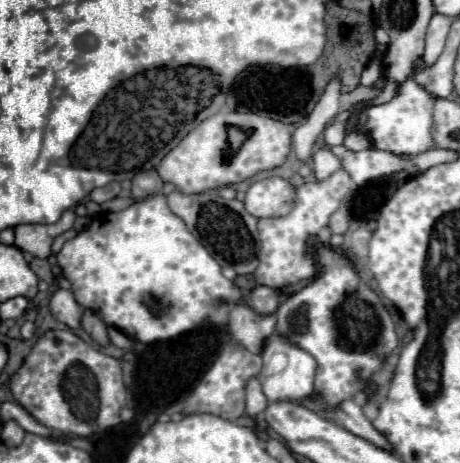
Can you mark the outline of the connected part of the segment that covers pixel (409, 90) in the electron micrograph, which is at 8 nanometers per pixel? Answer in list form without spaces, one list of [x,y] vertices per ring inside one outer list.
[[[408,78],[398,86],[396,96],[380,106],[370,106],[364,114],[364,122],[360,124],[366,136],[370,138],[372,150],[384,150],[394,156],[416,156],[424,154],[428,150],[434,150],[434,100],[438,100],[434,94],[430,94],[426,88],[422,88],[416,80]]]

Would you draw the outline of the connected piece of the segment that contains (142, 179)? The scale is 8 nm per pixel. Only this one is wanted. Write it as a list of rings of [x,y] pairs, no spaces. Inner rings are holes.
[[[156,170],[150,172],[140,172],[138,176],[132,178],[132,196],[134,198],[146,198],[150,194],[158,194],[162,190],[162,180],[156,174]]]

